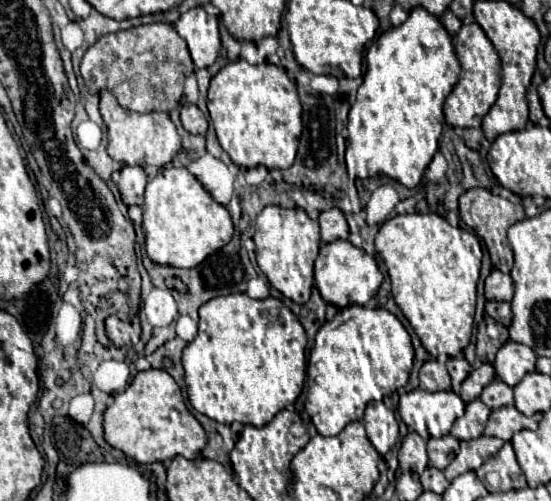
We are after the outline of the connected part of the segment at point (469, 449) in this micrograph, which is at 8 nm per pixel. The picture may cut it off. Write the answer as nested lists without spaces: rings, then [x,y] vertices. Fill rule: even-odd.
[[[481,435],[479,439],[473,439],[473,441],[463,441],[461,451],[444,471],[445,477],[451,482],[457,475],[475,471],[481,463],[489,461],[501,447],[503,447],[501,439],[485,437],[485,435]]]

